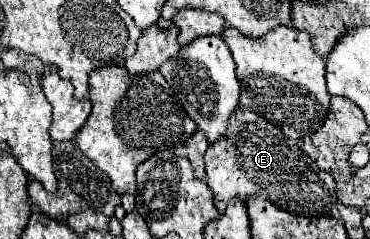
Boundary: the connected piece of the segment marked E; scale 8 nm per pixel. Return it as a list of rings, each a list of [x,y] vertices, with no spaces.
[[[240,106],[230,116],[226,134],[206,150],[204,160],[206,182],[214,194],[214,206],[220,214],[224,214],[224,208],[232,198],[248,202],[252,196],[262,196],[280,210],[306,218],[330,216],[330,210],[338,204],[334,178],[320,170],[316,162],[300,150],[296,140],[286,138],[262,116]]]

